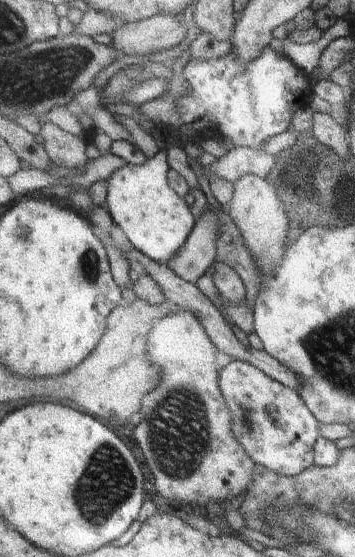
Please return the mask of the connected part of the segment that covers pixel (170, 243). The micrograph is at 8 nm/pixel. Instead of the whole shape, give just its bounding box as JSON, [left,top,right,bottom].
[104,149,197,264]

